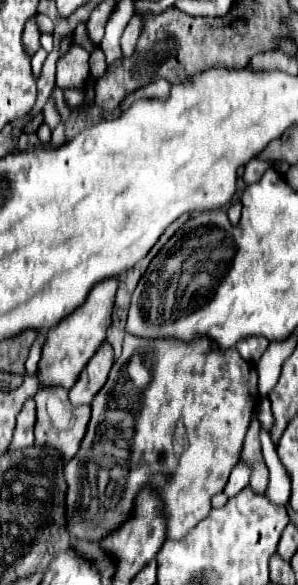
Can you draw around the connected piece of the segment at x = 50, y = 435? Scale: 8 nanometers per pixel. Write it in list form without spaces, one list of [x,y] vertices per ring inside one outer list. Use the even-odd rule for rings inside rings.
[[[40,385],[38,393],[34,395],[36,401],[36,411],[38,411],[38,419],[36,419],[36,445],[56,445],[56,449],[60,449],[62,453],[66,453],[68,461],[78,453],[80,443],[86,435],[86,427],[90,421],[90,405],[80,405],[80,407],[72,407],[68,401],[68,391],[64,387],[46,387]]]

